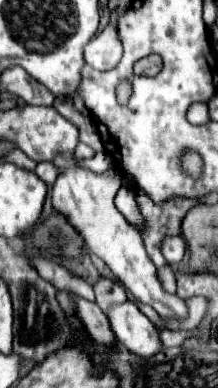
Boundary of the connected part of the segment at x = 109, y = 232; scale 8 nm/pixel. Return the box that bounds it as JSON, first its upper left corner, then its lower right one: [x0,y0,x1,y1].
[52,154,188,320]

